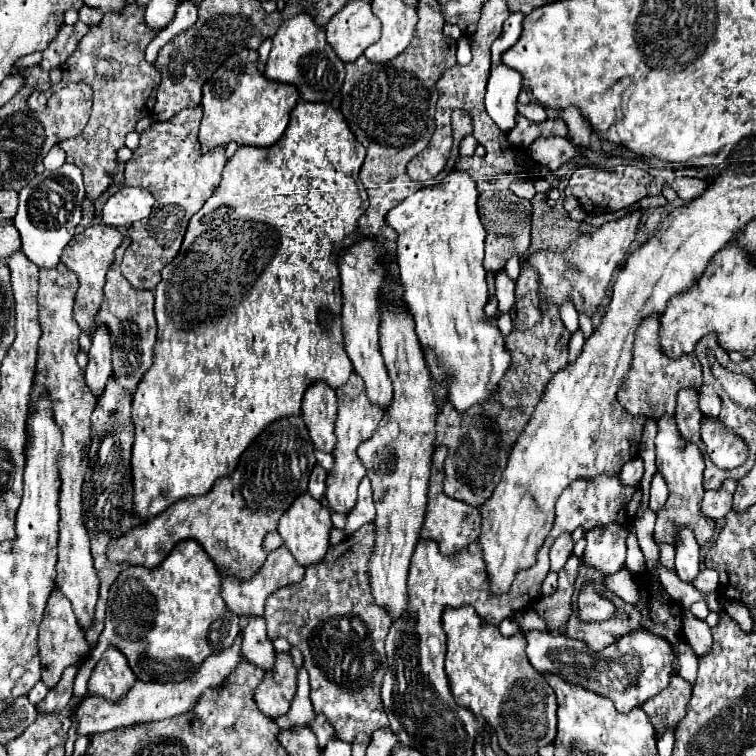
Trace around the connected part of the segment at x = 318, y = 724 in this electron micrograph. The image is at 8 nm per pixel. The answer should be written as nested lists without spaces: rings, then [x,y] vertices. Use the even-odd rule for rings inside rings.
[[[322,714],[316,716],[316,718],[310,722],[310,728],[312,728],[312,732],[318,736],[318,744],[322,744],[322,746],[326,746],[326,742],[328,742],[330,738],[336,738],[334,728],[330,726],[330,722],[326,722],[326,718],[322,718]]]

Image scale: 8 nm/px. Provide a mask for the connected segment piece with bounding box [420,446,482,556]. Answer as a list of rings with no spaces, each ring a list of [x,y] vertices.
[[[438,446],[436,452],[434,452],[434,470],[432,470],[432,476],[430,476],[430,498],[428,498],[426,518],[424,518],[420,538],[438,540],[442,554],[450,556],[450,554],[458,554],[462,548],[466,548],[468,544],[478,540],[482,512],[480,512],[480,506],[470,506],[462,500],[446,498],[446,494],[442,492],[442,480],[444,480],[444,466],[442,464],[444,464],[446,456],[448,456],[446,446]]]

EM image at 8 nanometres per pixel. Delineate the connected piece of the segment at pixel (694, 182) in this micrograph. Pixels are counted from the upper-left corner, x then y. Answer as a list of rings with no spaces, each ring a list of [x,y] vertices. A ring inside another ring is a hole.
[[[676,178],[672,182],[672,188],[676,190],[680,200],[690,202],[692,198],[702,196],[702,192],[708,188],[708,182],[702,178]]]

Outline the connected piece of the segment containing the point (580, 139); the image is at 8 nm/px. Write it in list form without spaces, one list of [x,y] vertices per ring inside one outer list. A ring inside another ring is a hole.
[[[564,110],[560,112],[562,120],[568,124],[568,130],[572,134],[572,138],[578,142],[578,144],[584,144],[584,146],[590,146],[590,126],[586,126],[586,120],[578,114],[578,110]]]

